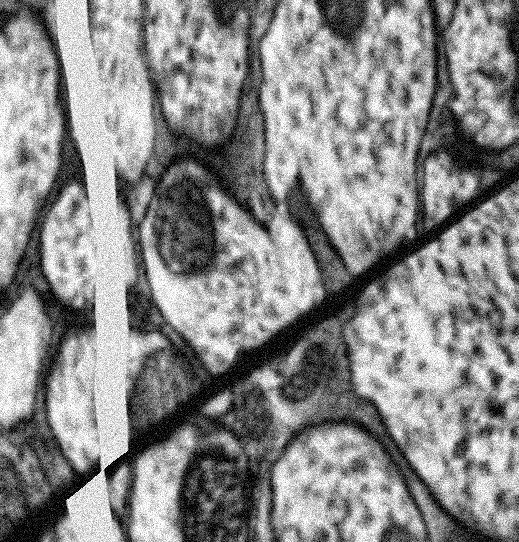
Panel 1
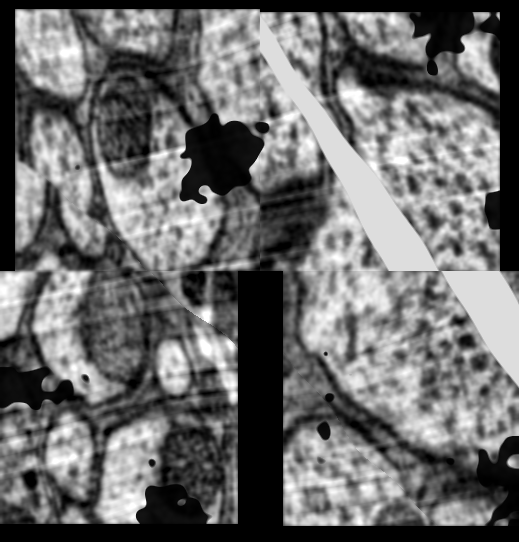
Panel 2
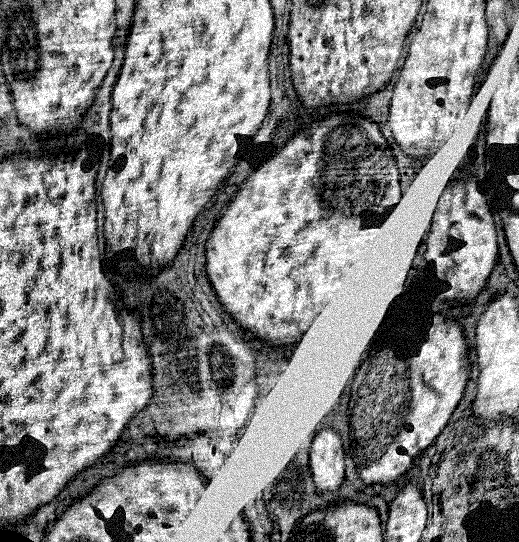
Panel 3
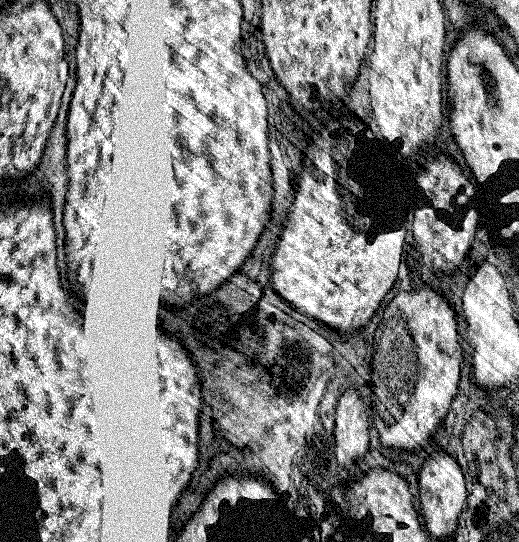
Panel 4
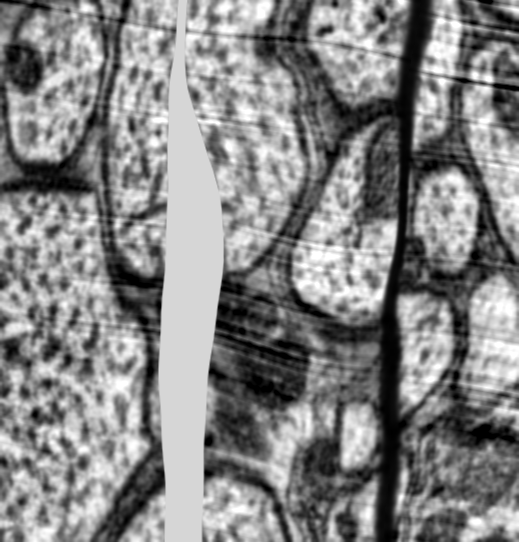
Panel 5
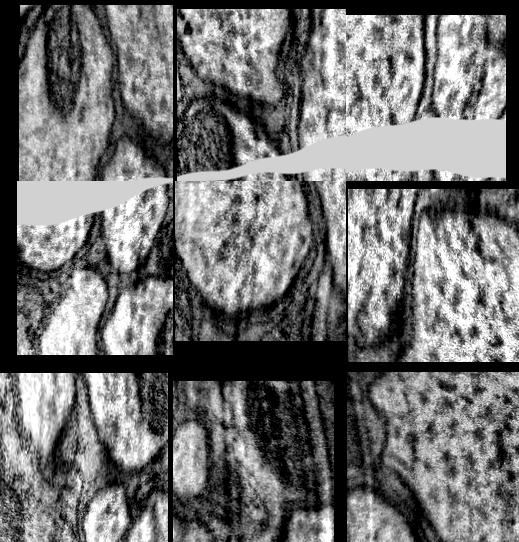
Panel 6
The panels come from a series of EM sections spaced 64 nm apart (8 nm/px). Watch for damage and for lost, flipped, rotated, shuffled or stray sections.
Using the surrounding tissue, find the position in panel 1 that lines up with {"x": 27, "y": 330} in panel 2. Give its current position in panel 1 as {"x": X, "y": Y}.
{"x": 44, "y": 427}

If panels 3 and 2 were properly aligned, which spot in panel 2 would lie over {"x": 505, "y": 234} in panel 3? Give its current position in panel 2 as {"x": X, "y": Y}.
{"x": 48, "y": 196}

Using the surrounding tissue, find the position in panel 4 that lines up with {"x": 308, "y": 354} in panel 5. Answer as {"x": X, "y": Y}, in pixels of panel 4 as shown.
{"x": 314, "y": 361}

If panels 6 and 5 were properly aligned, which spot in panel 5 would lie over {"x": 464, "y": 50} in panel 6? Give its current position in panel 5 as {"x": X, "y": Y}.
{"x": 73, "y": 76}

